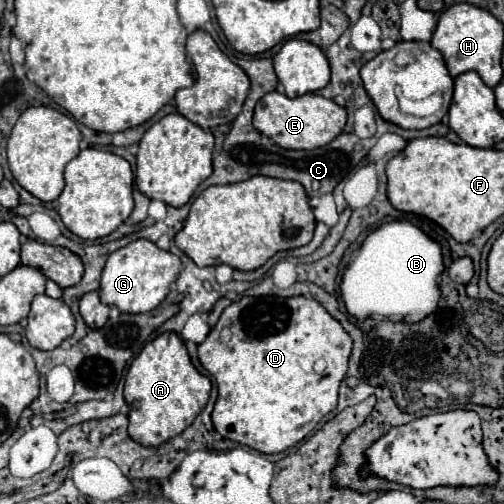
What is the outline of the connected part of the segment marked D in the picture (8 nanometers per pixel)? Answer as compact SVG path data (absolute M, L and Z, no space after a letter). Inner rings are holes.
M244 296L240 298L238 302L232 302L222 314L220 314L220 320L216 322L216 326L210 330L210 334L206 336L206 340L202 344L198 344L198 360L200 364L204 366L204 370L208 370L216 384L218 384L218 400L214 404L214 410L212 410L212 424L214 424L214 430L224 436L226 440L232 440L236 444L244 444L244 446L250 446L262 454L278 454L278 452L284 452L286 448L294 446L296 442L300 442L302 438L306 438L314 428L316 424L322 420L322 416L326 416L328 412L332 412L336 408L336 402L338 402L338 386L340 382L344 380L346 376L346 370L348 370L348 356L350 356L350 350L352 350L352 338L346 334L346 330L342 330L340 322L334 320L326 308L314 300L314 298L306 298L306 296L292 296L292 298L276 298L276 296L266 296L266 298L250 298L250 296ZM224 328L230 328L232 336L228 342L220 342L220 332Z

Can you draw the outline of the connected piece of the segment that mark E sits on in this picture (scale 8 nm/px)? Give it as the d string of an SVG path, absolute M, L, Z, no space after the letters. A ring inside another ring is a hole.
M268 92L254 108L254 128L288 150L312 150L326 146L344 130L344 126L346 110L320 94L288 98L280 92Z

